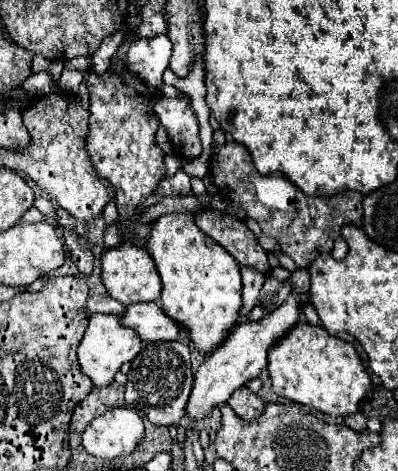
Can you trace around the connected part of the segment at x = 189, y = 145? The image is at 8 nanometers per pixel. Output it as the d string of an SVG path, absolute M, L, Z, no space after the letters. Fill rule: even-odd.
M179 94L169 100L159 100L155 104L155 114L165 126L175 154L183 158L197 158L203 152L199 140L199 122L191 108L189 96Z

